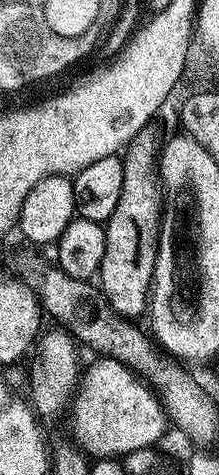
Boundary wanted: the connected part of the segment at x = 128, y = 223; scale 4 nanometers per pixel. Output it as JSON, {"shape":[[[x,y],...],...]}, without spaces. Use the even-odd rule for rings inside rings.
{"shape":[[[154,127],[141,129],[124,150],[124,187],[116,211],[104,223],[104,259],[100,259],[96,285],[108,304],[124,318],[138,319],[148,309],[150,287],[158,254],[158,235],[164,208],[160,184],[160,142]]]}

